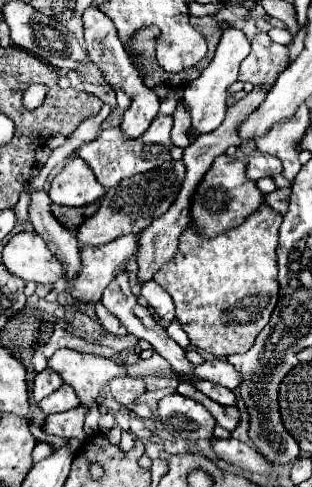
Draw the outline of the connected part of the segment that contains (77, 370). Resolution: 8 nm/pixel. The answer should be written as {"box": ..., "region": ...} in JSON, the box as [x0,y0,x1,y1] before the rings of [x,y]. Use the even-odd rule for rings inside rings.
{"box":[48,349,128,437],"region":[[[60,349],[54,353],[54,357],[48,361],[48,367],[56,369],[60,373],[60,377],[64,379],[64,383],[68,383],[76,395],[82,399],[82,403],[89,408],[89,412],[86,415],[84,422],[84,431],[89,437],[96,435],[99,432],[98,420],[100,418],[100,412],[96,405],[96,395],[98,391],[114,377],[120,377],[120,375],[126,375],[128,369],[124,365],[118,365],[114,363],[112,359],[104,359],[104,357],[98,357],[98,355],[84,355],[84,353],[78,353],[78,351],[70,351],[70,349]]]}

